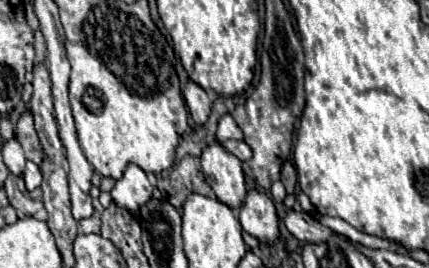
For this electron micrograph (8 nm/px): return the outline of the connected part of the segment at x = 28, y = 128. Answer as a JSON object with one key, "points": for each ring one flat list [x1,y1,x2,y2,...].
{"points":[[22,115,16,123,16,139,20,141,24,153,26,153,26,159,38,163,42,161,42,147,38,145,38,135,34,133,34,121,28,115]]}

